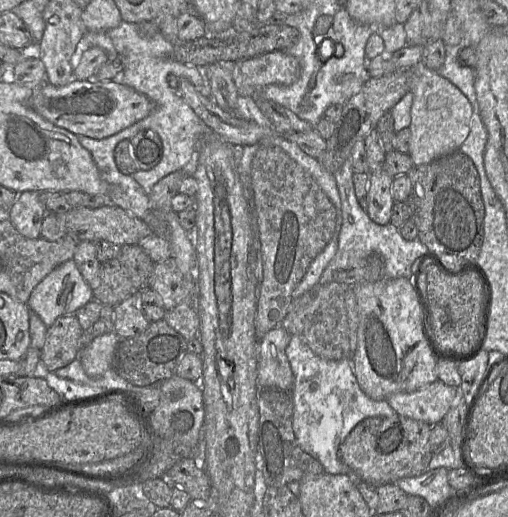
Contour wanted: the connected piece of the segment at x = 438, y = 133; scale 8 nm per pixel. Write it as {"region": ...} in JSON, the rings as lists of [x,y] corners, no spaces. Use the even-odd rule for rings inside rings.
{"region":[[[386,55],[366,60],[367,78],[381,77],[404,69],[409,73],[409,91],[413,95],[411,122],[408,127],[410,130],[408,155],[414,166],[420,166],[460,149],[470,131],[472,109],[468,100],[455,86],[422,62],[411,68],[399,68],[392,64]]]}

